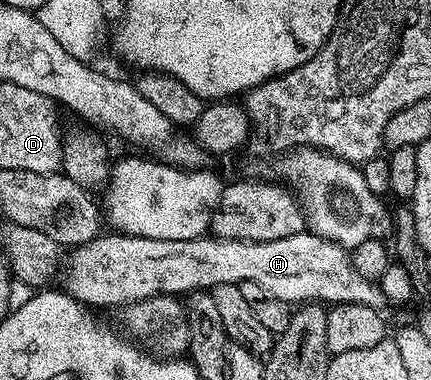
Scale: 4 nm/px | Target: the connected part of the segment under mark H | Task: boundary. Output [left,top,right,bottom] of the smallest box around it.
[66,230,386,310]

